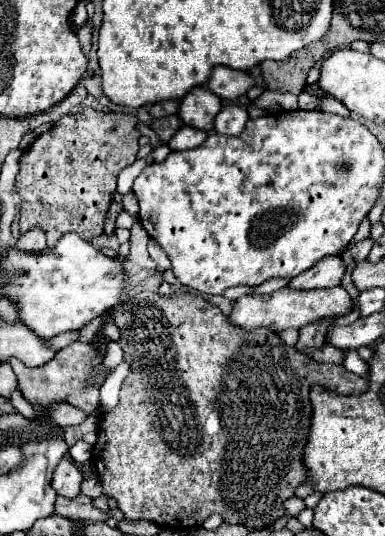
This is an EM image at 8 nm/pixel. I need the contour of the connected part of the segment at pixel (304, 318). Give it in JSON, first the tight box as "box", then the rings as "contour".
{"box":[230,286,352,332],"contour":[[[286,286],[270,296],[242,296],[238,302],[234,302],[234,312],[230,316],[230,322],[244,330],[268,328],[272,332],[282,332],[288,328],[300,330],[302,326],[318,322],[322,318],[346,316],[350,310],[352,310],[352,300],[342,286],[324,288],[324,290],[292,290]]]}

